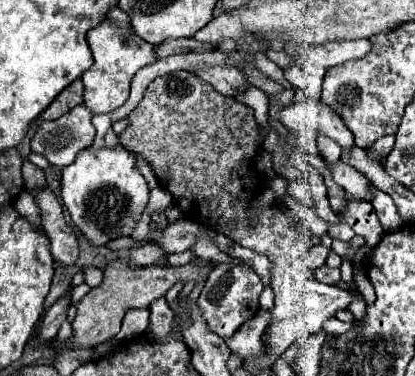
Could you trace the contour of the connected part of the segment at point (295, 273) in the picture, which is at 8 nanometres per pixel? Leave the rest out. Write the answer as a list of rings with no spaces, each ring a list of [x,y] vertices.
[[[176,70],[176,72],[170,72],[170,74],[166,74],[166,76],[160,76],[160,78],[152,80],[152,82],[148,84],[146,92],[144,92],[144,98],[142,98],[140,104],[128,114],[126,120],[128,120],[128,128],[120,134],[120,142],[122,142],[130,152],[142,156],[142,158],[150,164],[154,176],[158,178],[158,184],[160,184],[164,190],[168,190],[168,192],[172,194],[174,206],[180,208],[180,212],[182,212],[182,216],[184,216],[186,220],[192,220],[192,222],[196,222],[196,224],[200,224],[200,226],[204,226],[204,228],[210,228],[210,230],[214,230],[214,232],[218,232],[218,234],[224,234],[224,236],[232,238],[234,242],[242,244],[244,248],[250,248],[250,250],[254,250],[254,252],[266,256],[266,258],[272,262],[270,274],[272,274],[272,290],[274,290],[274,294],[276,294],[276,304],[274,304],[274,308],[270,310],[270,312],[272,312],[272,318],[274,318],[274,322],[272,322],[272,332],[268,332],[268,348],[272,348],[272,360],[276,360],[276,358],[278,358],[290,344],[294,344],[300,336],[310,334],[310,332],[320,332],[322,326],[324,326],[324,322],[326,322],[328,318],[332,318],[338,310],[346,310],[346,308],[356,300],[356,294],[354,294],[350,288],[340,288],[340,286],[334,286],[334,284],[322,284],[322,282],[318,282],[318,280],[314,278],[314,274],[302,264],[300,252],[302,252],[304,248],[312,246],[312,242],[310,242],[310,238],[308,238],[308,236],[310,236],[310,230],[304,226],[304,222],[300,222],[298,218],[292,218],[290,214],[286,214],[282,208],[278,208],[278,204],[268,204],[266,208],[260,208],[260,206],[258,206],[258,198],[260,198],[260,194],[264,192],[266,178],[264,178],[264,172],[258,168],[258,162],[260,162],[260,144],[258,144],[258,142],[260,142],[260,128],[258,128],[258,124],[256,124],[256,120],[254,120],[254,110],[252,110],[250,106],[246,106],[244,102],[238,102],[236,98],[228,98],[228,96],[216,92],[216,90],[212,88],[212,84],[208,84],[206,80],[198,78],[196,74],[192,74],[192,72],[188,72],[188,70]]]

